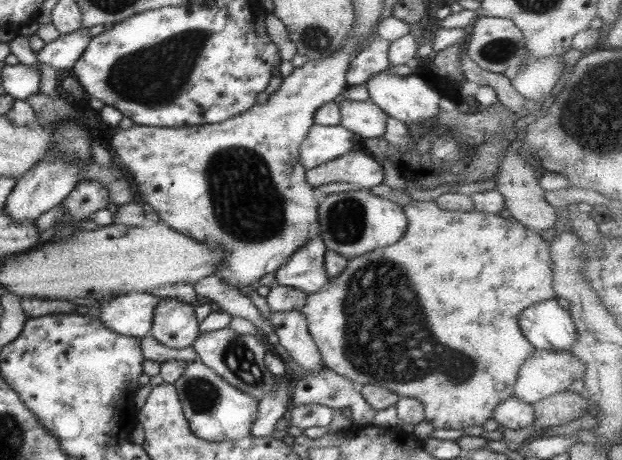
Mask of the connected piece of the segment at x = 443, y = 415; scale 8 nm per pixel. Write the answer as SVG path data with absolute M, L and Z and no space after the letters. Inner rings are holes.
M410 200L401 207L407 219L404 235L393 244L376 248L364 255L350 258L340 275L328 279L326 286L314 294L307 295L300 313L304 315L307 331L318 348L322 365L330 371L345 377L360 387L364 384L377 385L392 391L398 397L417 399L423 405L426 422L436 429L464 430L471 426L482 427L492 419L491 409L513 395L514 382L520 366L532 357L534 349L518 328L520 312L529 306L555 298L550 271L549 244L538 233L518 223L514 218L502 218L498 214L479 212L446 211L434 201Z

